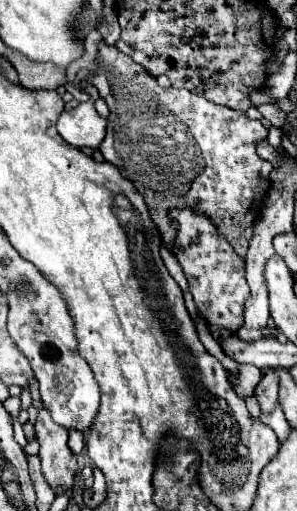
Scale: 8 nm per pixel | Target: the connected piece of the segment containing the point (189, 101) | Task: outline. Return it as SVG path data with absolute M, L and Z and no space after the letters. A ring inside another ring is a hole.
M100 43L98 57L102 61L102 69L92 77L92 85L98 87L100 97L110 107L108 117L108 133L100 145L104 159L116 165L126 179L134 183L134 187L144 195L150 217L162 235L162 243L168 249L174 249L174 239L178 231L178 223L168 215L172 209L192 207L214 223L218 233L226 237L226 241L234 247L236 253L244 257L246 247L252 239L254 219L258 215L258 206L271 184L269 175L272 165L258 157L256 145L266 139L268 131L260 121L252 121L242 111L234 111L230 107L214 105L202 95L190 93L186 89L160 87L152 75L146 73L144 67L136 65L128 55L116 51L116 47L108 47Z

